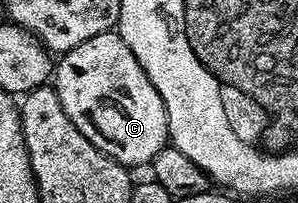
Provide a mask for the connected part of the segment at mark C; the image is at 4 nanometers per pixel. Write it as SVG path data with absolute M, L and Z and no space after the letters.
M117 32L92 35L80 47L61 54L52 74L52 88L58 93L64 115L76 123L80 135L120 164L149 166L154 156L167 148L170 132L164 99Z

